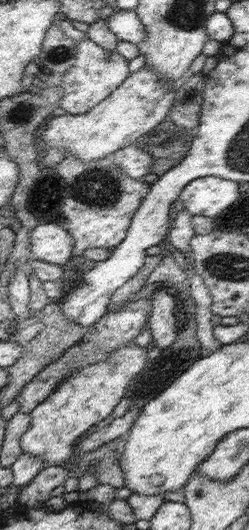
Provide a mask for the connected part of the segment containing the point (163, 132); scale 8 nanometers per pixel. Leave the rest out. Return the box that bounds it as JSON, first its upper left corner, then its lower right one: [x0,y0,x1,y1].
[135,119,193,176]

